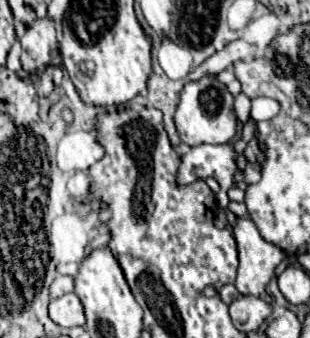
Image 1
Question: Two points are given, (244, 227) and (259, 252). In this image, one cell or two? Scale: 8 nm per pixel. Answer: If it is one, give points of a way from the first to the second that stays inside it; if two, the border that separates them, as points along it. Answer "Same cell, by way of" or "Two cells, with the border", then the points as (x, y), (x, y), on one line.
Same cell, by way of (252, 239)

